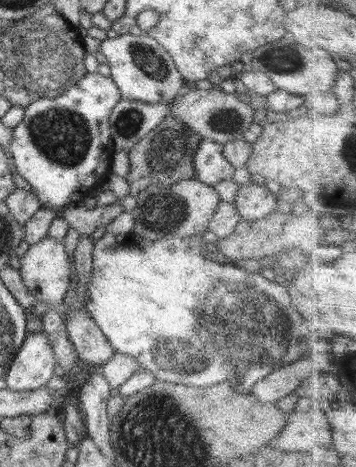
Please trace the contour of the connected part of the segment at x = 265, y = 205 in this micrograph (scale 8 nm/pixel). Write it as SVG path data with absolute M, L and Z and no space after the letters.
M256 183L240 185L235 197L235 207L243 220L259 220L278 211L277 195L265 185Z

